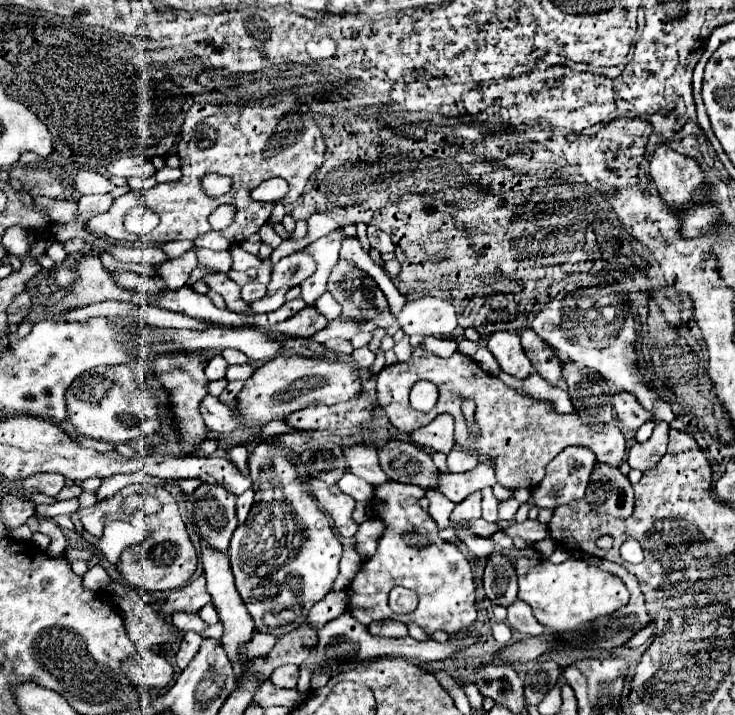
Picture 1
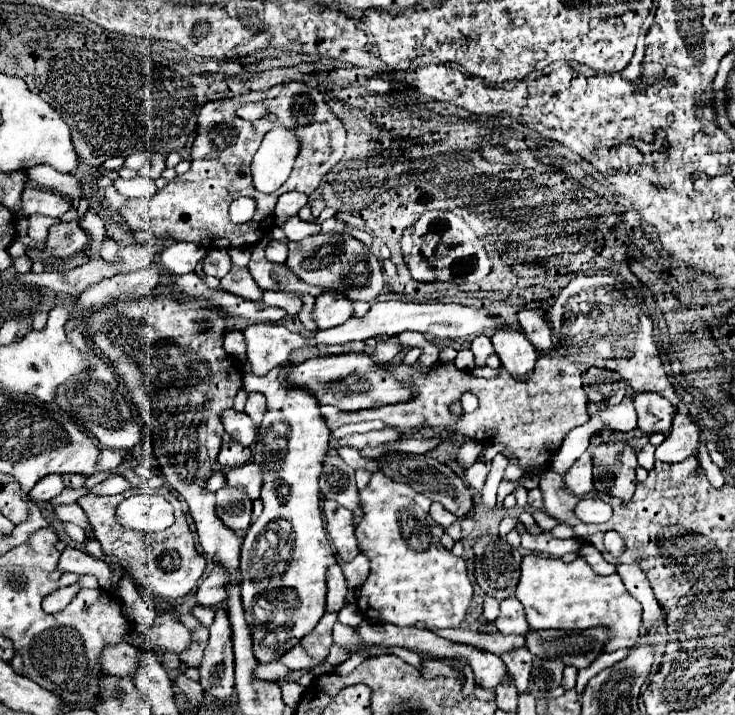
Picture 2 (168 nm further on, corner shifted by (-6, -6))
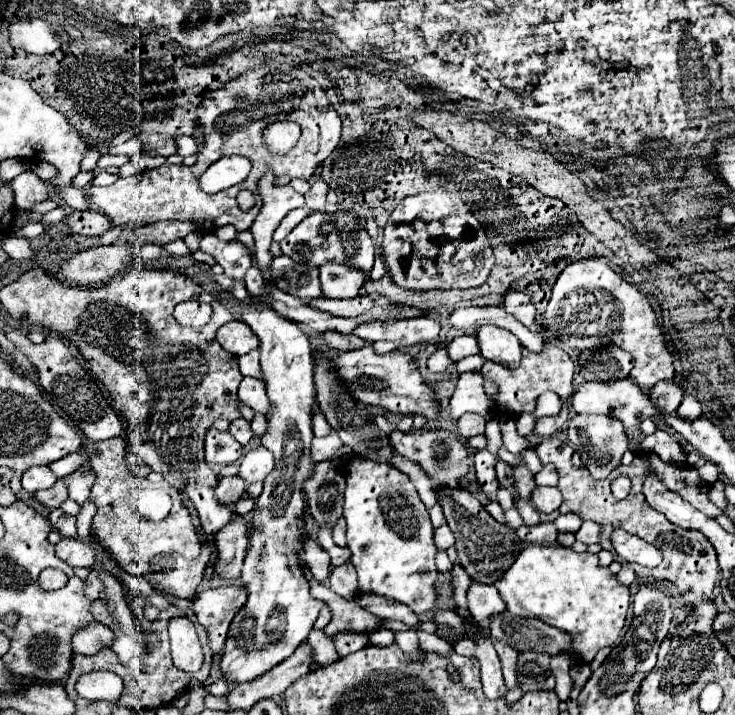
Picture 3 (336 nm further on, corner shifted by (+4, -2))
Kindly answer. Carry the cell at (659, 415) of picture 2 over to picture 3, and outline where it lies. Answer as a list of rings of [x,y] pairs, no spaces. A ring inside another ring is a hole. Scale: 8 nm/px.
[[[660,381],[650,389],[650,401],[660,411],[660,415],[674,413],[682,401],[682,389],[672,381]]]

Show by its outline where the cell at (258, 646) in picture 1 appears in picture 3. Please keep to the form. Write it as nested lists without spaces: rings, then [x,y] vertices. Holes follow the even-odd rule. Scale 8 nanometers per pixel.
[[[314,629],[314,631],[308,635],[306,643],[308,643],[310,649],[312,649],[312,661],[318,663],[320,667],[332,665],[332,663],[336,663],[336,661],[340,659],[338,653],[336,653],[334,643],[328,641],[322,631],[316,631],[316,629]]]

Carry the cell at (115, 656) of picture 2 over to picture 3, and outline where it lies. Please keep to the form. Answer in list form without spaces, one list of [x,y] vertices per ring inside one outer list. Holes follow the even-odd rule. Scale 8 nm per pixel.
[[[102,623],[96,625],[88,625],[88,629],[80,629],[80,633],[76,633],[76,639],[72,639],[72,649],[78,655],[86,655],[92,657],[96,653],[100,653],[102,649],[110,647],[114,643],[114,633],[104,627]]]

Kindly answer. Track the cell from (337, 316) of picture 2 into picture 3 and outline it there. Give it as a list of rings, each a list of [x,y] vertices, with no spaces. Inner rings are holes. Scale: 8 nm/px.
[[[336,263],[320,267],[320,287],[324,297],[330,299],[354,299],[364,281],[366,277],[358,269],[344,269]]]

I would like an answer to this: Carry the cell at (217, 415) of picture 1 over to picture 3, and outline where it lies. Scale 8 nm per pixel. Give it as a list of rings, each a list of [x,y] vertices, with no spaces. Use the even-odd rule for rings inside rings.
[[[238,417],[238,419],[234,419],[232,423],[230,423],[230,429],[228,429],[228,433],[238,441],[238,443],[242,443],[242,445],[246,445],[248,441],[250,441],[250,437],[252,437],[252,429],[250,429],[250,423],[244,419],[244,417]]]

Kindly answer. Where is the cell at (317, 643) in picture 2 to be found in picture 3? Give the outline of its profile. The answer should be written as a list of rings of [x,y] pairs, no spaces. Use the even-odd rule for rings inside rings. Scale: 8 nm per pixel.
[[[350,561],[338,565],[330,573],[330,589],[344,597],[344,599],[354,599],[358,593],[358,583],[356,583],[356,569]]]

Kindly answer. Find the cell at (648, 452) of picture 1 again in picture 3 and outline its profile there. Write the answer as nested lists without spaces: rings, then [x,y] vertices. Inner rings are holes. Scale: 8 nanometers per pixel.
[[[686,395],[686,397],[682,399],[682,403],[680,403],[680,407],[678,407],[676,415],[678,415],[680,419],[694,421],[694,419],[698,419],[698,417],[702,415],[702,407],[700,407],[700,403],[698,403],[694,397]]]

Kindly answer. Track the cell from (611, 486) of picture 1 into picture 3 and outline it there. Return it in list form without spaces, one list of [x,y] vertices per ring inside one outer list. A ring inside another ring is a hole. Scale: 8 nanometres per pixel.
[[[572,417],[568,425],[568,437],[572,449],[580,455],[582,463],[594,479],[606,479],[620,465],[620,459],[628,449],[628,437],[624,433],[624,427],[612,417]]]

